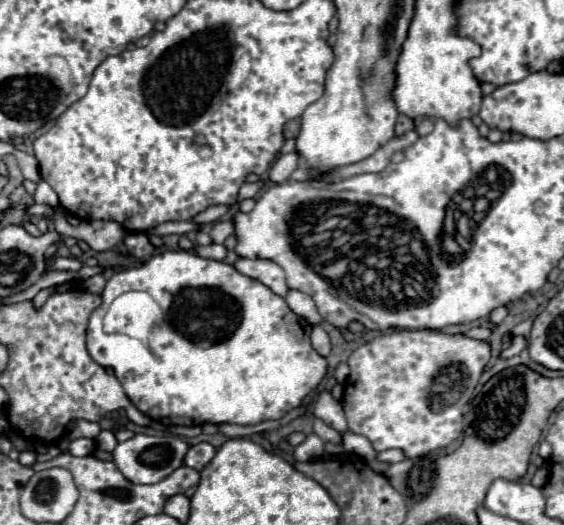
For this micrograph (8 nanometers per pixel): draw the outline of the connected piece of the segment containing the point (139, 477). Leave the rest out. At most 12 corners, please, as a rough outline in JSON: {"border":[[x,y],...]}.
{"border":[[176,435],[118,443],[112,459],[128,481],[152,485],[182,465]]}

